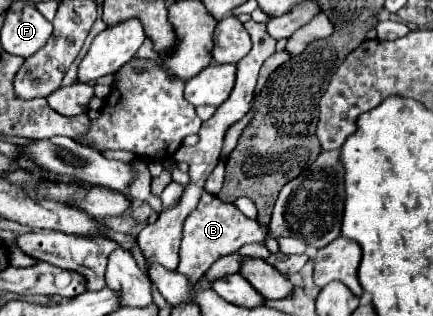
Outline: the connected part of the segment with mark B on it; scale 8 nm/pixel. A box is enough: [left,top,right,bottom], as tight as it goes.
[178,190,268,282]

